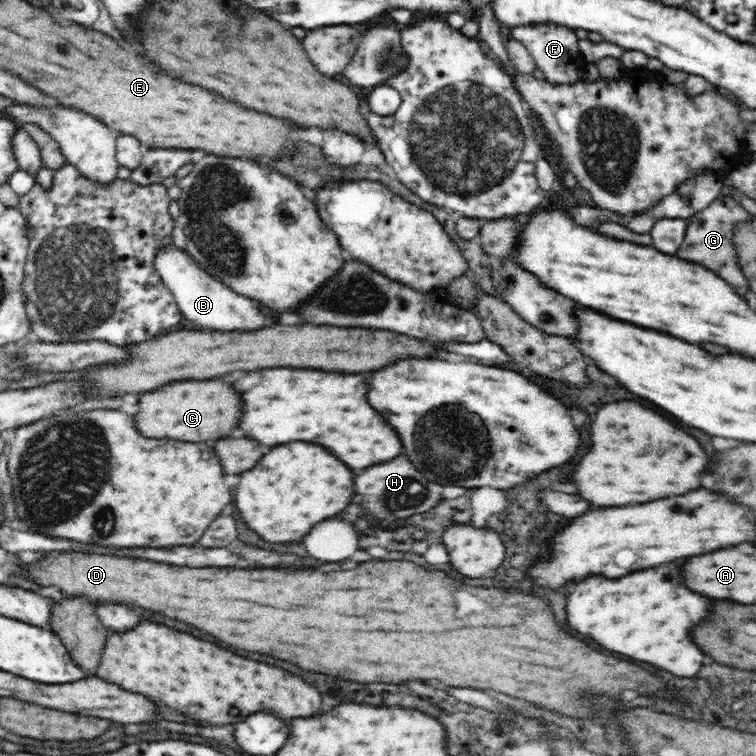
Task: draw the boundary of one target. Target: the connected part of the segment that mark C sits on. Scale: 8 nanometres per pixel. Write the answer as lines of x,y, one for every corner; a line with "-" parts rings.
188,380
188,382
166,384
162,390
142,394
138,406
140,410
134,416
134,424
136,424
136,430
146,438
204,442
204,440
218,440
218,438
230,436
230,432
234,430
234,398
230,398
230,390
226,390
226,386
222,386
222,382
218,380

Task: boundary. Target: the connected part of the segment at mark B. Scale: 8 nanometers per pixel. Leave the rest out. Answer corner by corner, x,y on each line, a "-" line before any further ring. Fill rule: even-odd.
174,245
166,246
158,254
158,258
154,259
154,269
161,274
166,288
172,291
185,325
216,331
250,331
272,326
268,316
258,307
257,301
234,292
223,282
204,272
188,251
184,252

